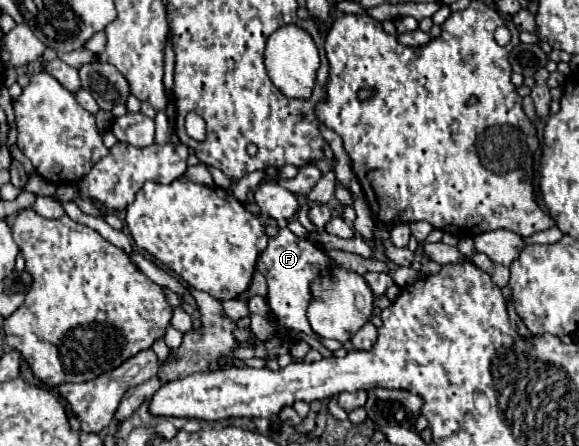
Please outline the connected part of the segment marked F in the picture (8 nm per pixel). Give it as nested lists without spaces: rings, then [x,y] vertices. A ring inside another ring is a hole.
[[[282,227],[278,237],[268,239],[268,247],[260,255],[258,269],[266,277],[268,283],[268,305],[276,317],[276,323],[286,329],[286,333],[296,335],[296,333],[306,333],[310,337],[316,337],[312,333],[308,319],[306,319],[306,307],[310,301],[310,281],[330,265],[328,257],[324,255],[322,249],[312,245],[308,239],[296,237],[288,227]]]

